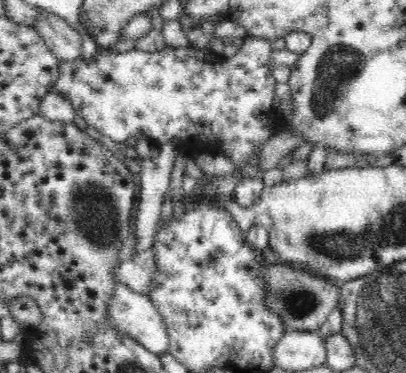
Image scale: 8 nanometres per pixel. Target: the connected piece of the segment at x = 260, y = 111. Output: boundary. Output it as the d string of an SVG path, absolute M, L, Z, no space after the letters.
M251 36L235 55L231 58L225 57L221 63L205 59L205 51L191 45L181 49L166 45L156 53L138 50L113 53L110 50L101 50L90 61L81 57L61 62L59 77L51 90L65 99L70 99L77 116L118 145L123 144L129 137L159 144L187 139L195 143L215 141L231 162L244 165L248 157L252 153L257 155L261 145L273 136L269 115L279 115L273 104L277 82L272 76L269 63L267 64L265 57L255 59L255 55L249 53L249 45L253 49L261 43Z

